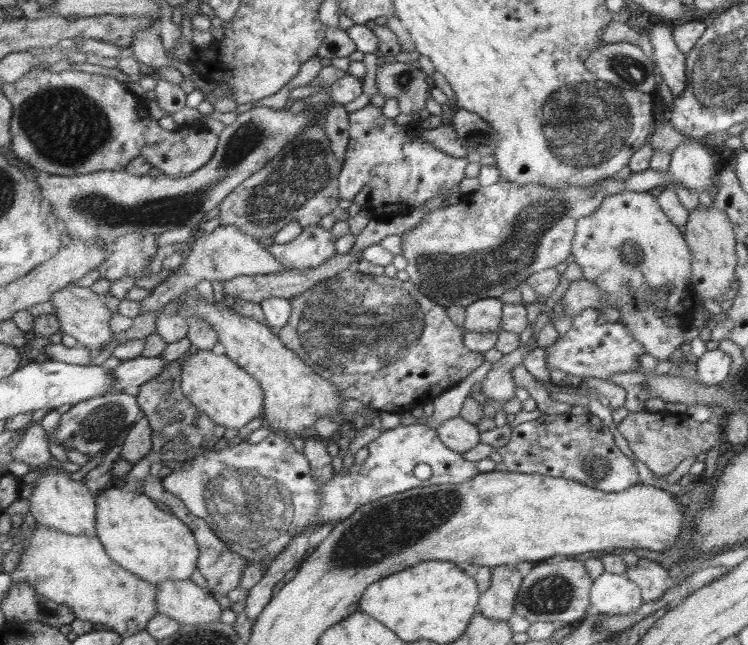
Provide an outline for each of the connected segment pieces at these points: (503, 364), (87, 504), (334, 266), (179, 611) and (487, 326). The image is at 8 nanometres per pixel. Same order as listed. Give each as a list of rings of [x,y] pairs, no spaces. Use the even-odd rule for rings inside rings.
[[[520,345],[510,354],[504,354],[502,359],[496,362],[496,364],[492,364],[486,379],[482,381],[481,392],[492,398],[496,405],[514,398],[517,384],[513,381],[511,372],[514,370],[514,367],[523,364],[524,357],[530,351],[527,346]]]
[[[48,471],[37,478],[31,495],[27,498],[30,502],[29,511],[40,525],[54,527],[57,531],[65,532],[67,535],[96,534],[95,498],[84,482],[70,479],[67,471]]]
[[[336,252],[334,253],[334,256],[331,256],[331,258],[326,260],[326,262],[323,262],[319,267],[313,269],[285,268],[276,274],[235,276],[230,280],[224,281],[223,292],[226,296],[255,303],[261,303],[264,299],[270,297],[290,299],[291,297],[302,294],[305,290],[308,290],[312,285],[315,285],[321,280],[332,278],[332,276],[336,276],[338,273],[341,273],[348,268],[355,267],[360,258],[362,258],[361,252],[360,255],[350,252],[345,254],[339,254]]]
[[[190,579],[164,580],[162,584],[157,585],[157,588],[155,601],[158,613],[176,620],[180,625],[220,622],[223,610],[221,606],[208,590],[200,588]]]
[[[485,298],[465,307],[465,330],[479,333],[500,332],[502,301]]]

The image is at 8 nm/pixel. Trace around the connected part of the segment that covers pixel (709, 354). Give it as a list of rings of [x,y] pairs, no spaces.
[[[719,348],[707,350],[697,359],[696,374],[704,385],[714,386],[730,378],[731,357]]]

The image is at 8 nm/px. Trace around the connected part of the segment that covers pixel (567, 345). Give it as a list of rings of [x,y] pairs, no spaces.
[[[587,309],[573,318],[572,326],[550,347],[546,348],[546,365],[548,370],[562,370],[578,378],[600,378],[606,380],[617,372],[632,372],[639,368],[638,357],[645,353],[645,348],[628,332],[620,322],[606,321],[598,325],[598,310]]]

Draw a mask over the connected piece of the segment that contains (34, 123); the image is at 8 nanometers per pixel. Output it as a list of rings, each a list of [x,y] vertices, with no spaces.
[[[38,63],[26,76],[16,80],[16,83],[4,84],[1,92],[14,109],[10,120],[14,155],[31,168],[53,175],[74,176],[103,170],[120,171],[130,164],[130,160],[144,156],[144,160],[160,170],[162,176],[182,179],[207,164],[219,142],[219,136],[197,123],[178,127],[172,132],[161,128],[158,121],[150,116],[142,99],[114,78],[100,74],[72,69],[50,72],[44,63]]]

